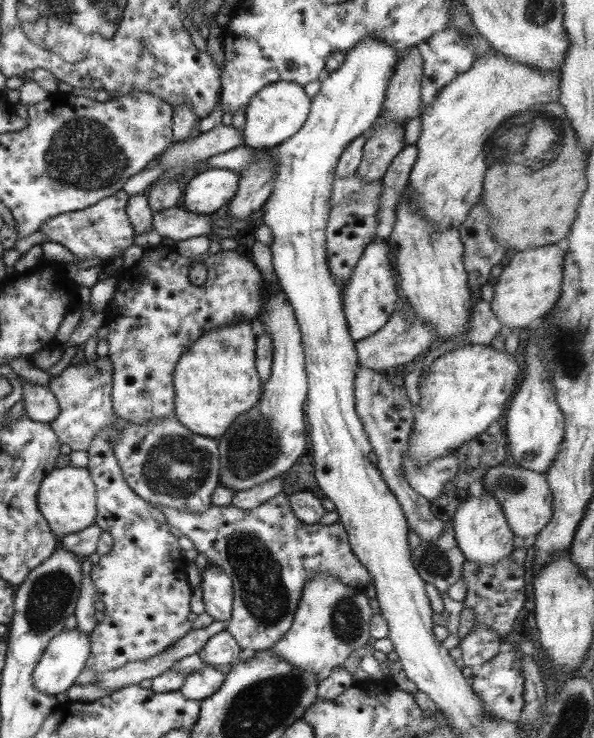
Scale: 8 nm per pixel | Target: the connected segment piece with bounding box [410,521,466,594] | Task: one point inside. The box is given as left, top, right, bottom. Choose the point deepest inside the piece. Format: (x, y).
(439, 562)

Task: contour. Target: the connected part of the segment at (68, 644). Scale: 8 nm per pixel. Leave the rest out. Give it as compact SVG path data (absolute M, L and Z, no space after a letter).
M77 627L71 630L63 629L60 633L57 633L57 636L53 636L49 640L47 648L39 657L31 674L33 688L41 693L60 697L75 683L87 658L89 658L89 635L77 629Z

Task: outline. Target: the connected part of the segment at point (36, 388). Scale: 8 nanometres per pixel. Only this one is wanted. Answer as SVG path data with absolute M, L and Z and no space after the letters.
M21 380L24 414L29 419L49 423L59 412L55 396L47 387L27 380Z

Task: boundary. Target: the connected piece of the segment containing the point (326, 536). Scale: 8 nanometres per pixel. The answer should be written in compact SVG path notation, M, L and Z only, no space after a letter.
M283 493L249 511L230 504L199 514L165 506L158 510L169 527L191 540L193 553L203 554L232 580L232 610L225 631L241 649L267 651L289 630L303 586L313 571L326 572L346 586L370 592L369 571L355 558L342 525L302 524L291 513Z

